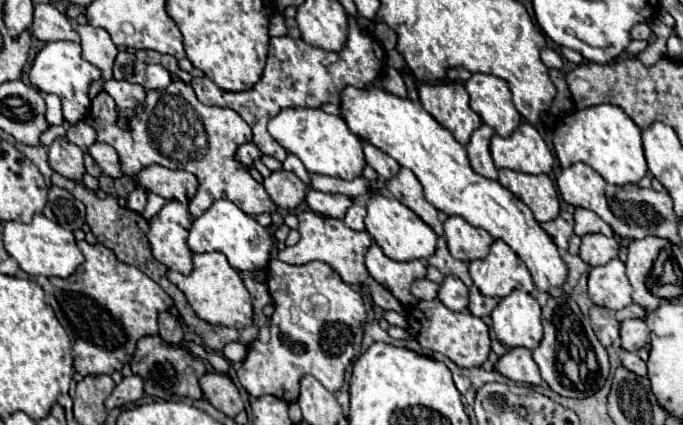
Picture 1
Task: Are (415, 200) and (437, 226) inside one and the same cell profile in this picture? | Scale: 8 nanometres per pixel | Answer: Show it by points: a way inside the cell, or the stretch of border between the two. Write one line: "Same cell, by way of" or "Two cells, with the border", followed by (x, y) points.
Same cell, by way of (425, 213)

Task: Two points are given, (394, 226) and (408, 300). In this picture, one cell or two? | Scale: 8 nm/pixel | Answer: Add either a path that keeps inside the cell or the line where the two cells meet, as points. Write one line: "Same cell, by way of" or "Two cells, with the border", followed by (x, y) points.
Two cells, with the border (373, 243), (379, 245), (383, 253), (389, 259), (393, 259), (393, 261), (405, 262), (418, 259), (425, 262)

